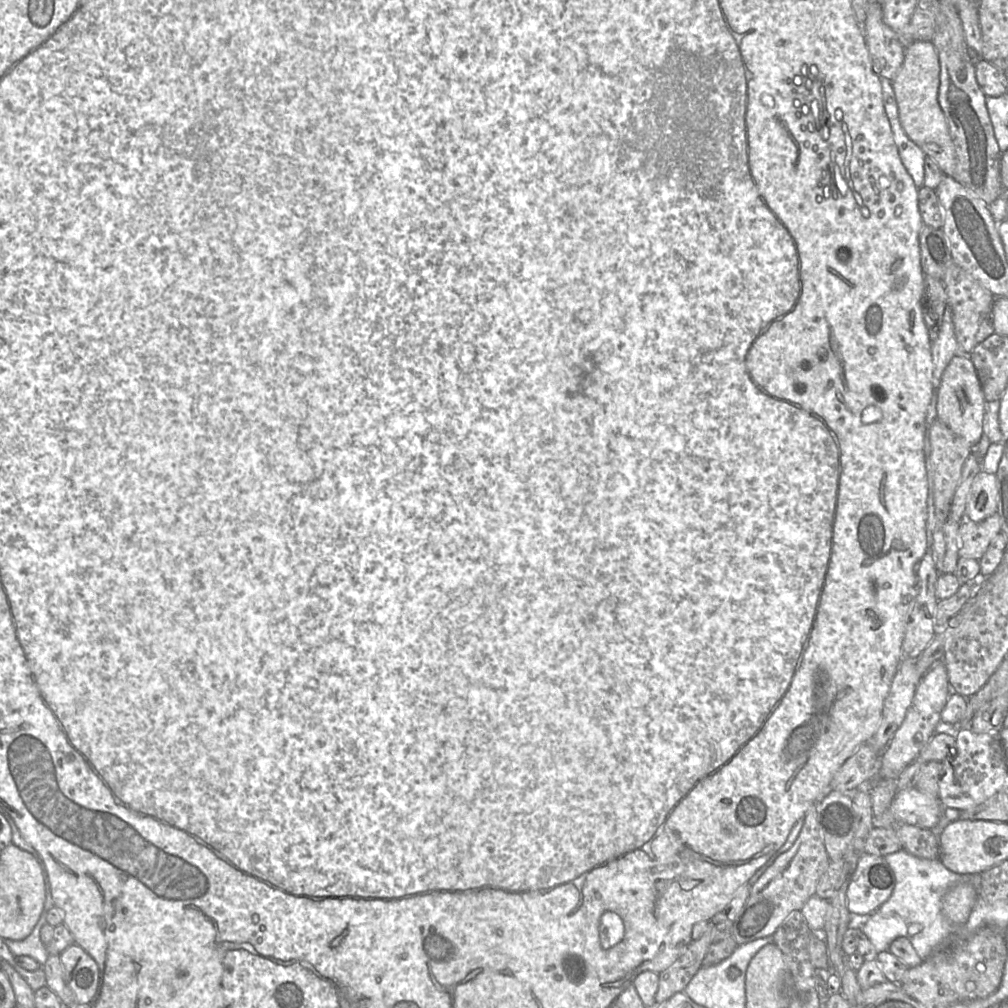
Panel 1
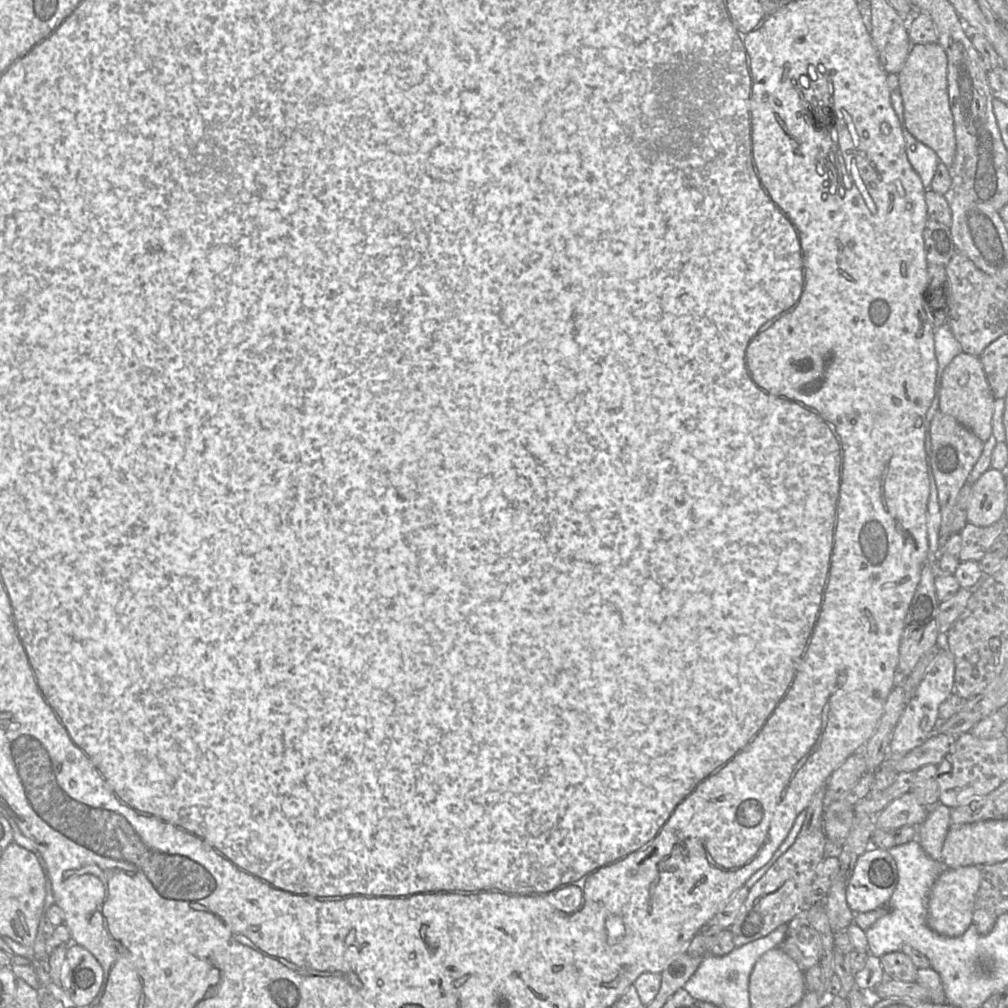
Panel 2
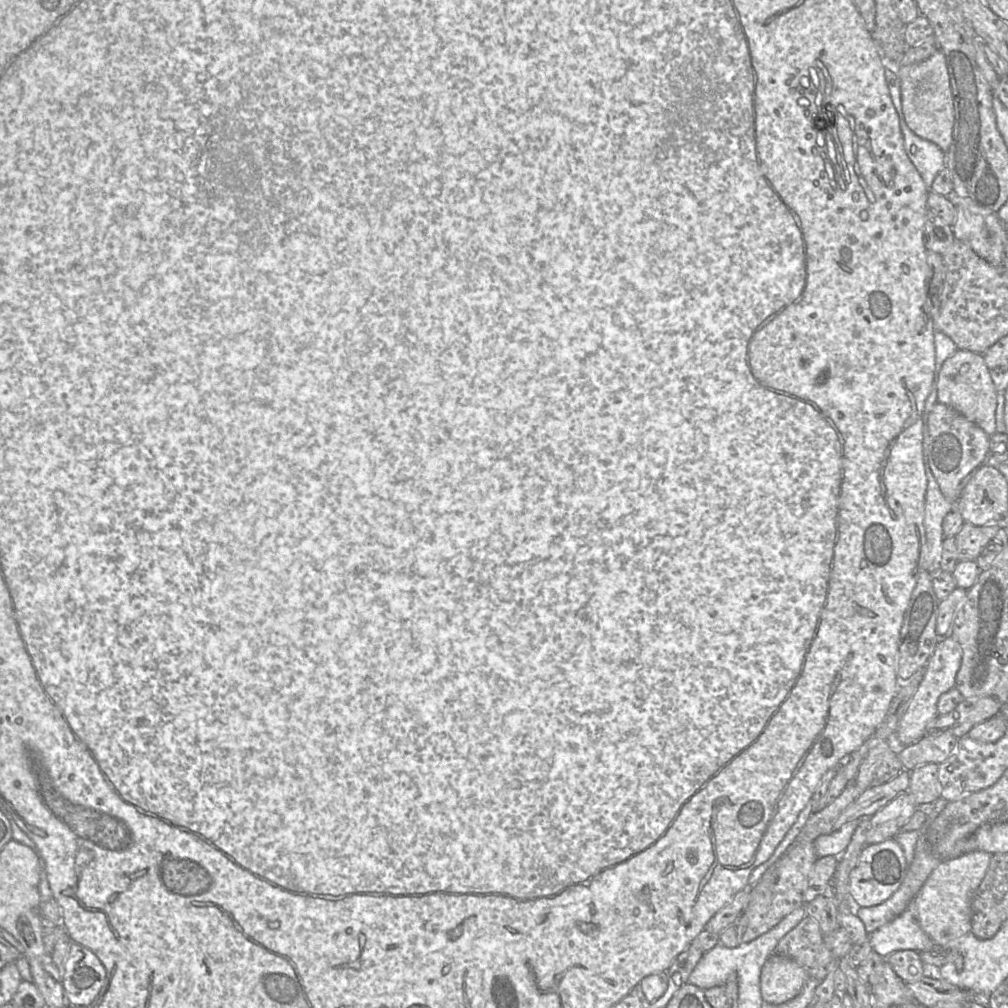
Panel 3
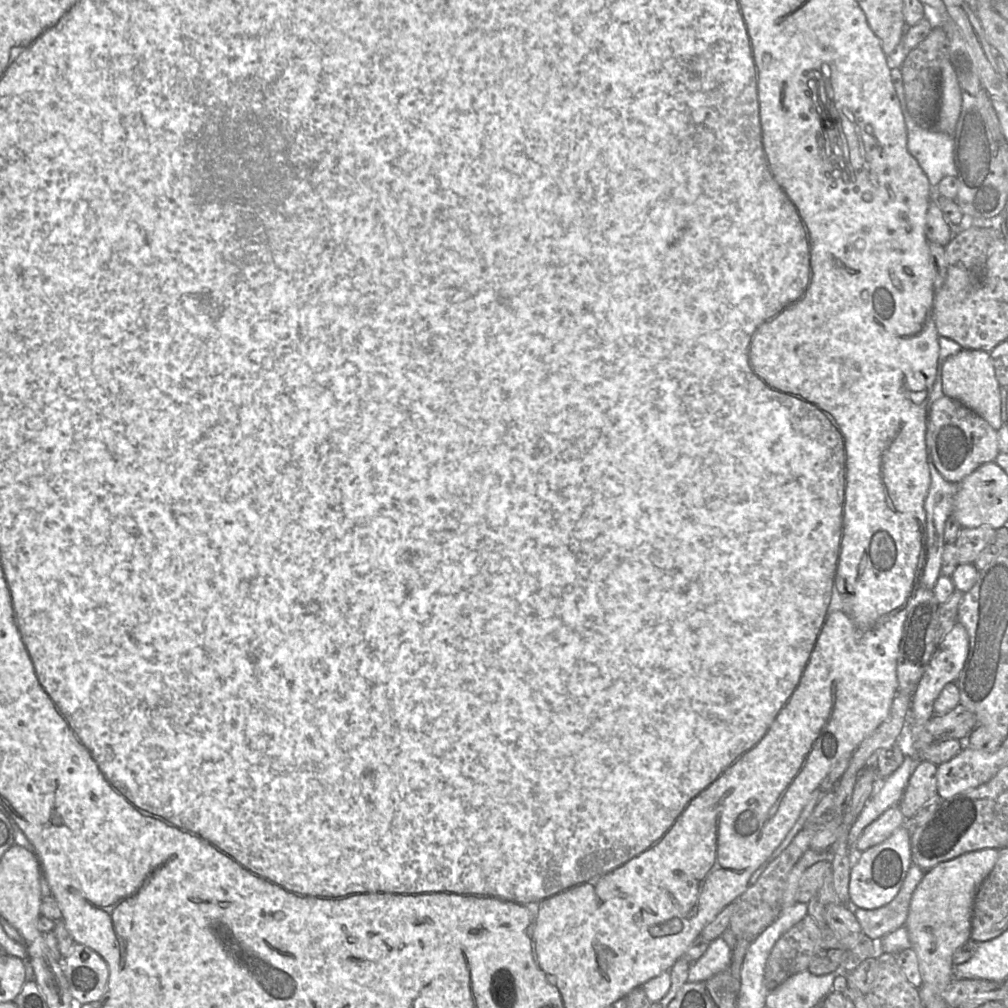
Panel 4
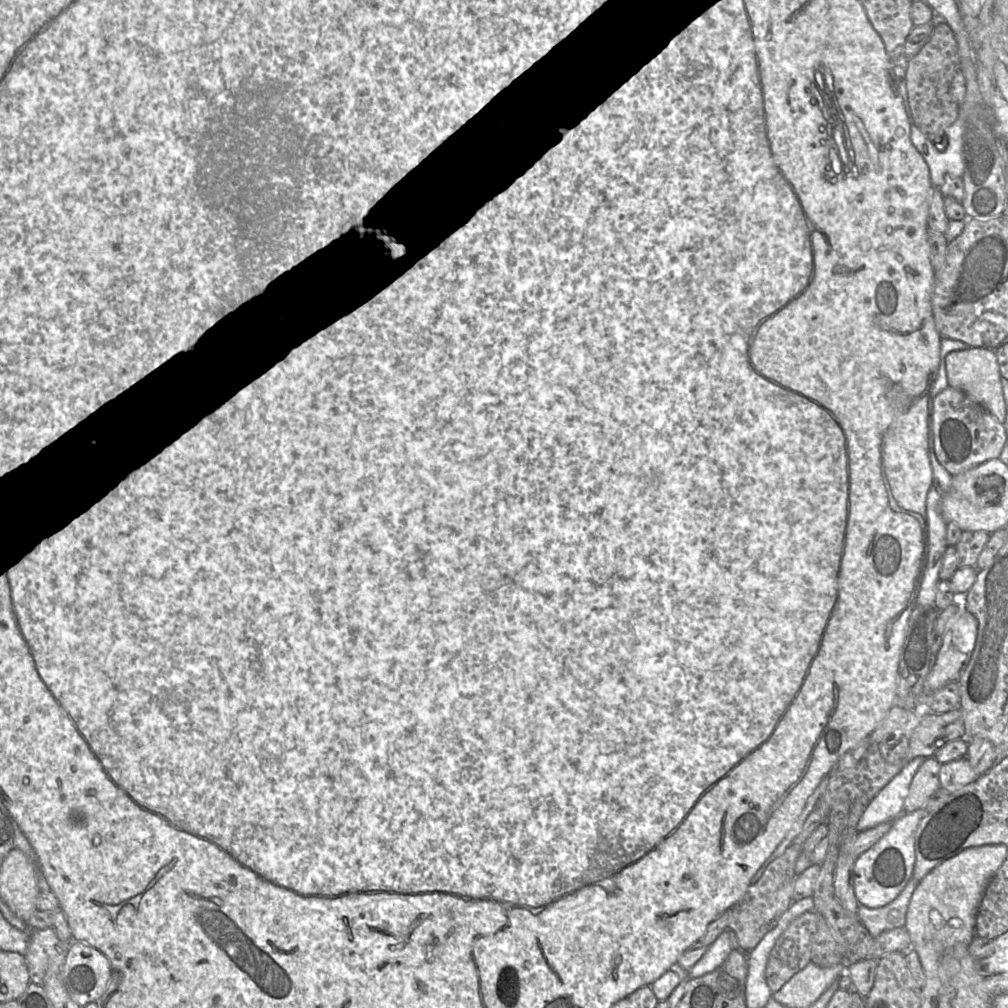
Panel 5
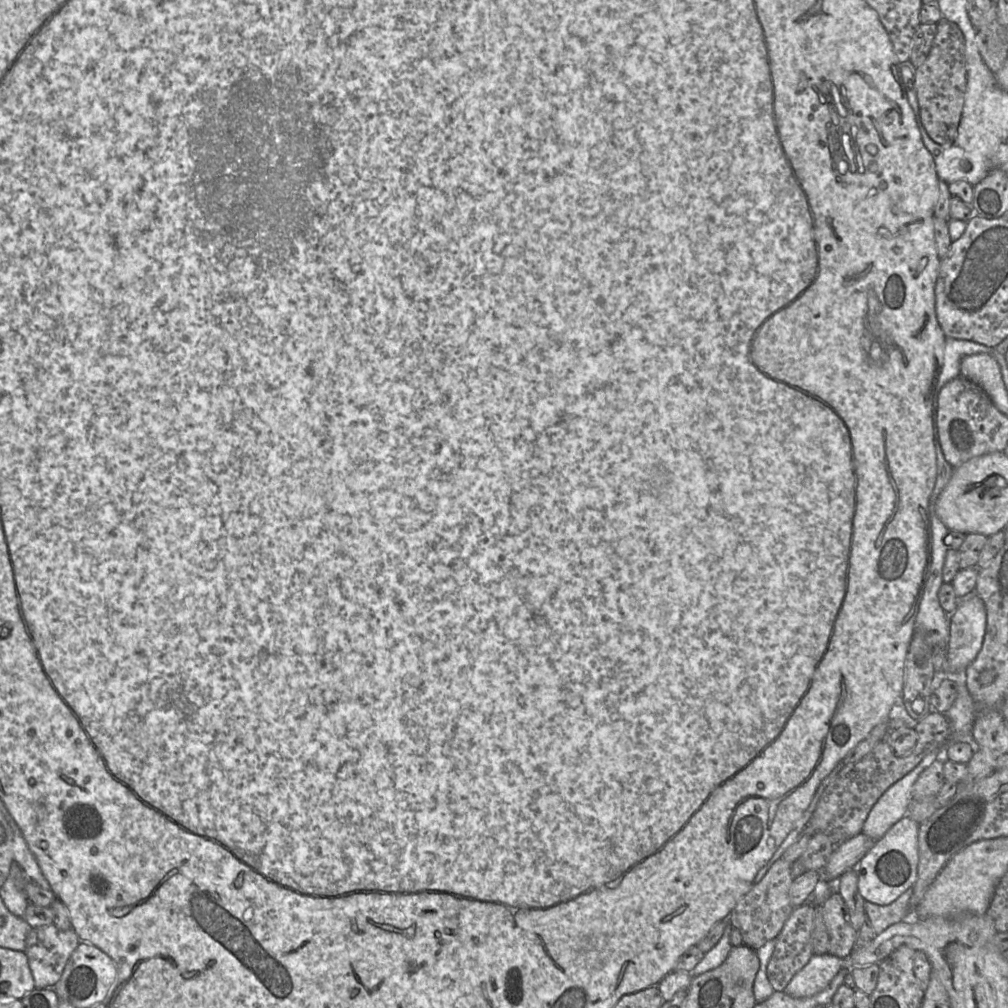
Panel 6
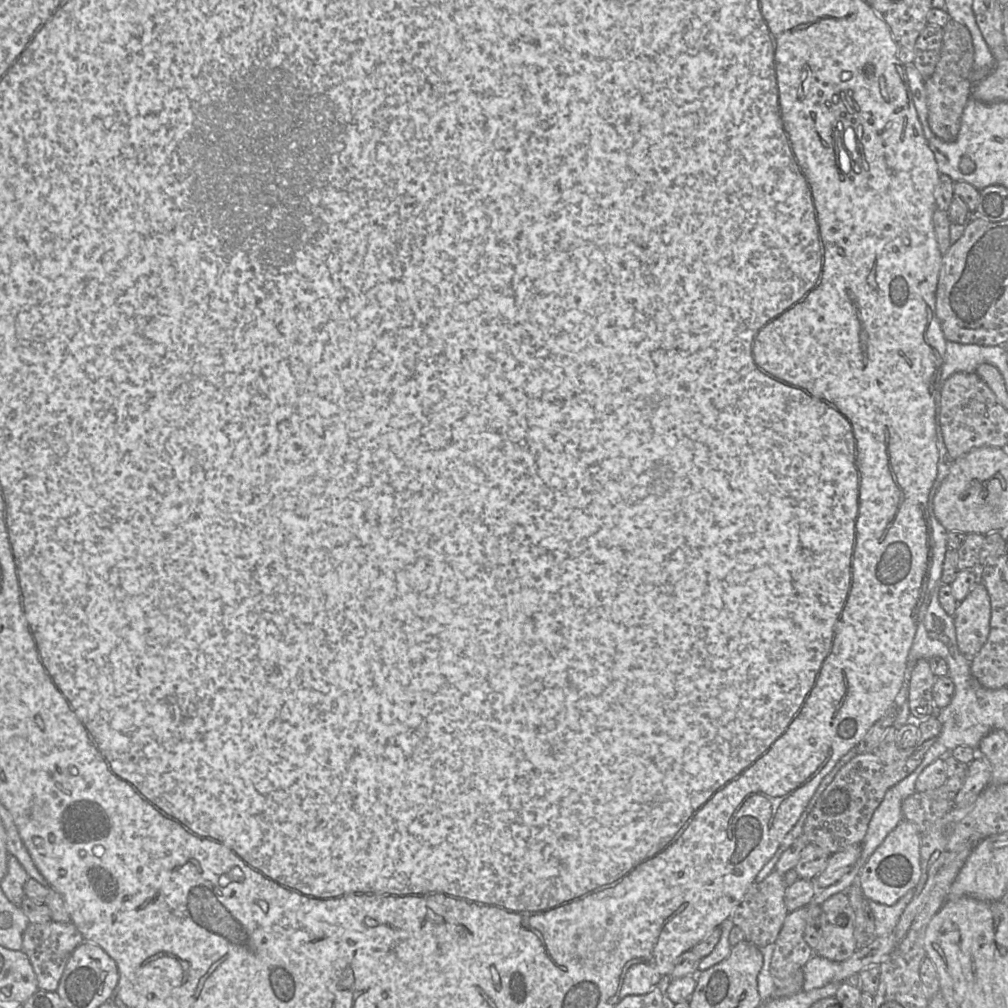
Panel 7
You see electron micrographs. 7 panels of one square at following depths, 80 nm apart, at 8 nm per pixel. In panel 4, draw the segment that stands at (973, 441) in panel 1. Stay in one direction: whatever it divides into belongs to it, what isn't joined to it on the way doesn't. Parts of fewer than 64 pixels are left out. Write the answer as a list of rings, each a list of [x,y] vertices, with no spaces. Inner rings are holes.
[[[961,349],[947,357],[942,367],[943,395],[952,398],[985,419],[995,430],[1003,424],[1001,420],[1000,385],[990,353],[976,349]]]

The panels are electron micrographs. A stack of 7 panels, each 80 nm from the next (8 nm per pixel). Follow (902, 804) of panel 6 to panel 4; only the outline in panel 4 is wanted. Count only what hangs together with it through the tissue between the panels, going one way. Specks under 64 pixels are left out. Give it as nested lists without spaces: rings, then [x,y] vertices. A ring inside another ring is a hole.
[[[906,757],[890,776],[879,780],[873,795],[849,831],[848,841],[851,846],[855,846],[863,830],[870,823],[890,807],[899,805],[908,781],[919,762],[921,761],[916,757]]]

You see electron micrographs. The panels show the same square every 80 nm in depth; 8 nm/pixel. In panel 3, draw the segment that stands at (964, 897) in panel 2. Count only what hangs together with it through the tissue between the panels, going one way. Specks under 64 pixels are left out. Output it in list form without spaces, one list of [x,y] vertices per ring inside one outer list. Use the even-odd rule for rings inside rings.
[[[976,850],[943,860],[914,897],[916,918],[922,930],[940,947],[971,931],[972,898],[983,880],[992,854]]]

